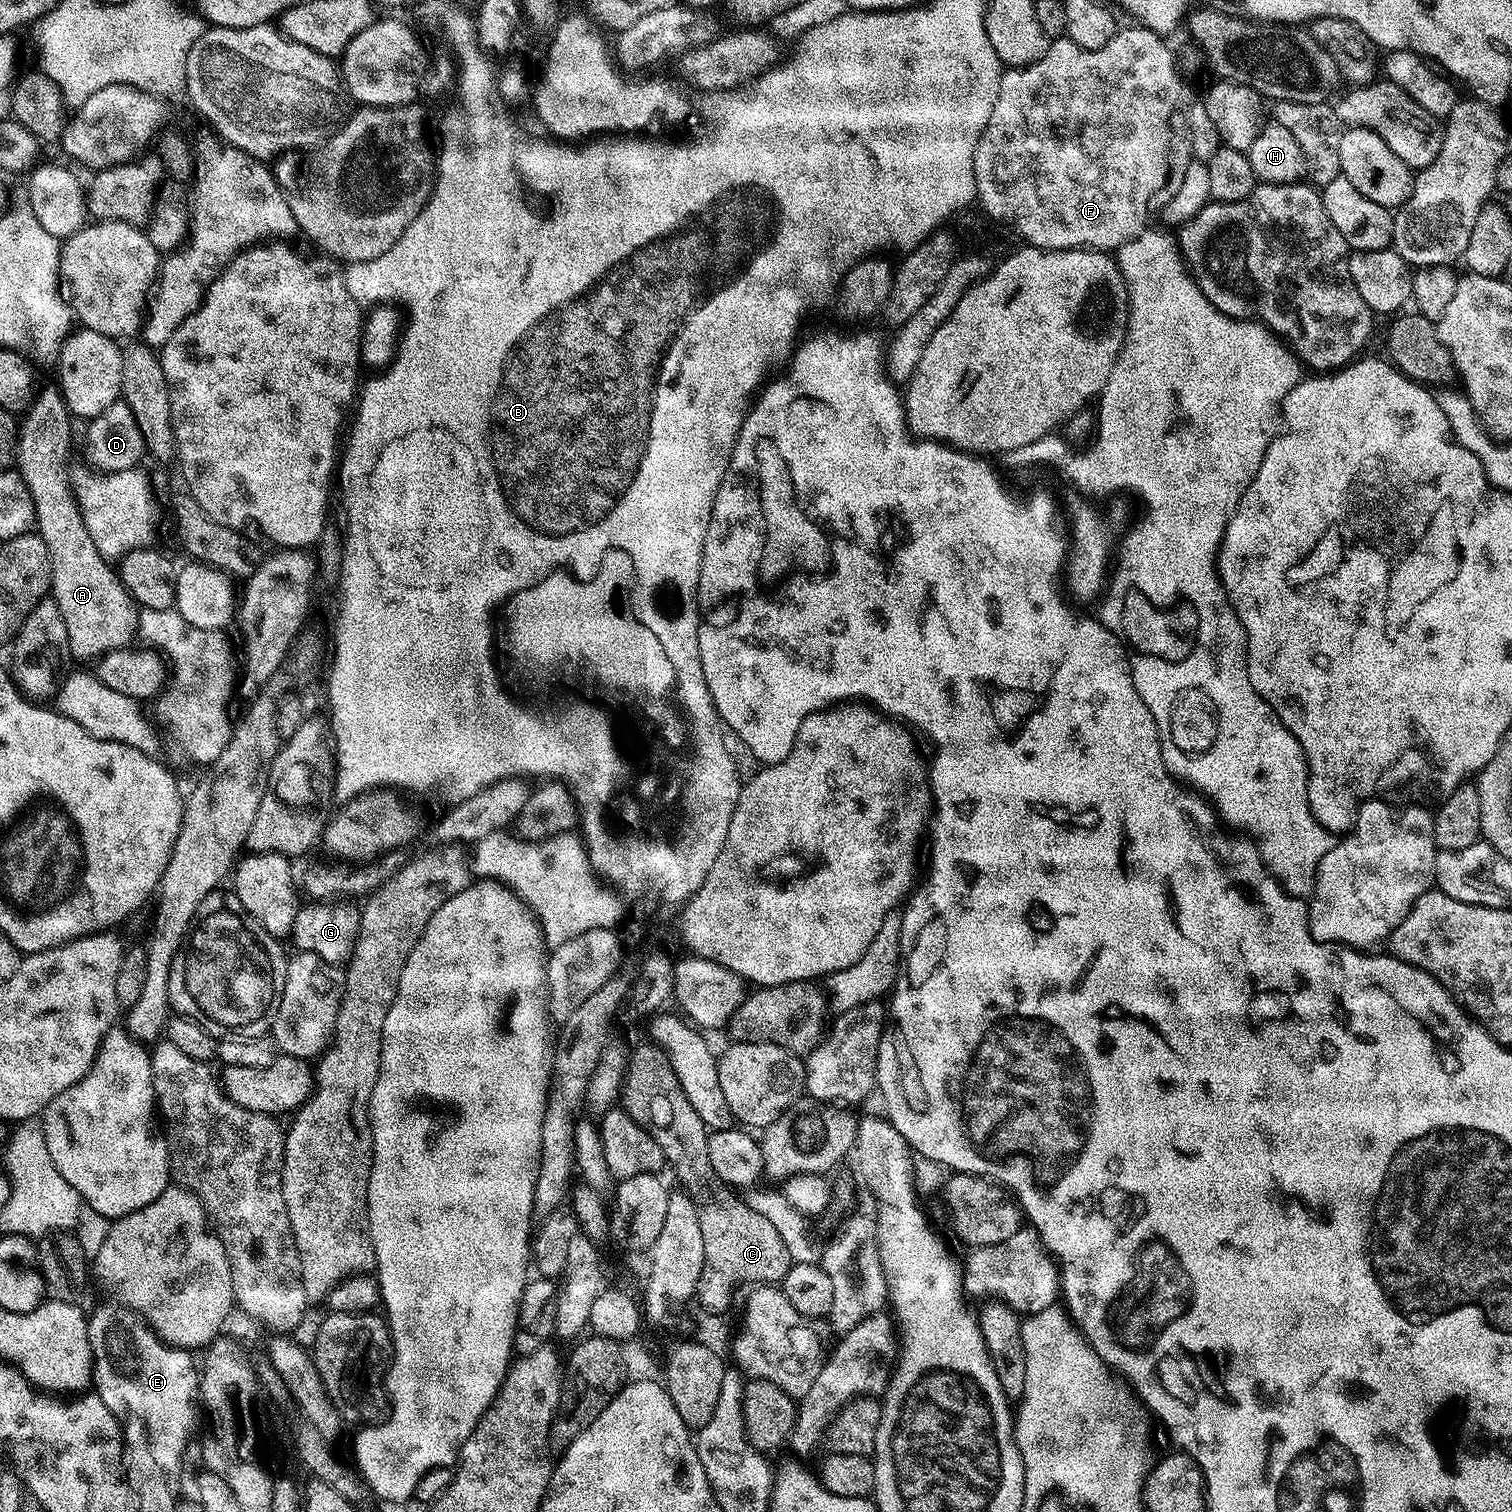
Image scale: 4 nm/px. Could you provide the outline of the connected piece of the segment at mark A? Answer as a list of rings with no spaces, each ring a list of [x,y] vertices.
[[[41,387],[34,399],[23,413],[18,424],[16,438],[15,471],[20,473],[30,490],[30,498],[34,502],[36,522],[35,531],[46,542],[46,550],[50,550],[52,563],[51,599],[58,602],[58,610],[62,610],[62,619],[66,622],[66,638],[73,657],[78,661],[99,658],[107,652],[119,648],[127,648],[137,635],[136,624],[140,620],[140,612],[135,600],[121,583],[117,571],[98,550],[94,538],[90,538],[90,530],[86,530],[86,522],[80,513],[80,502],[77,489],[72,489],[72,476],[68,473],[68,463],[72,460],[72,423],[74,417],[69,412],[64,395],[59,387]]]

